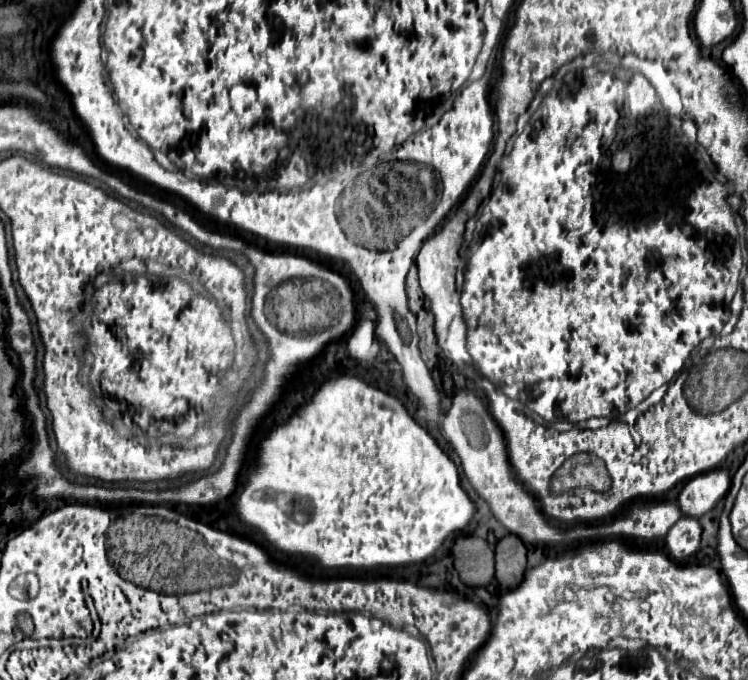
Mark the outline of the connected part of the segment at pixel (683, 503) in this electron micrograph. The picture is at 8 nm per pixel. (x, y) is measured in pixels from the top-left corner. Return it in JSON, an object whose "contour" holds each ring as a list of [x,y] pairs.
{"contour":[[[713,470],[699,474],[697,478],[691,478],[689,484],[683,486],[677,498],[679,508],[683,514],[699,518],[727,494],[729,486],[731,486],[731,476],[727,470]]]}

